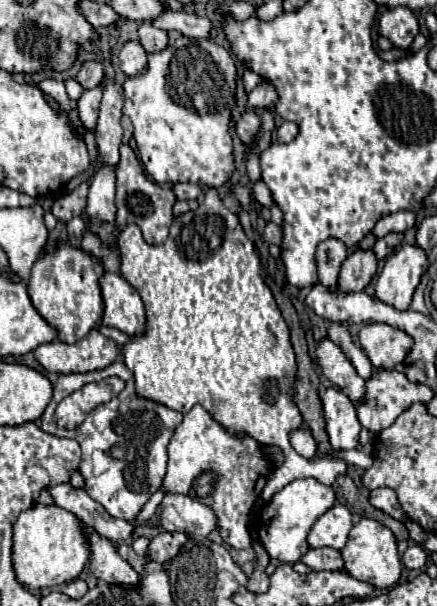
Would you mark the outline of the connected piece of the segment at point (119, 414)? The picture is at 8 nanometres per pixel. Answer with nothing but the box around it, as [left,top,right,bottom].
[39,361,183,523]

